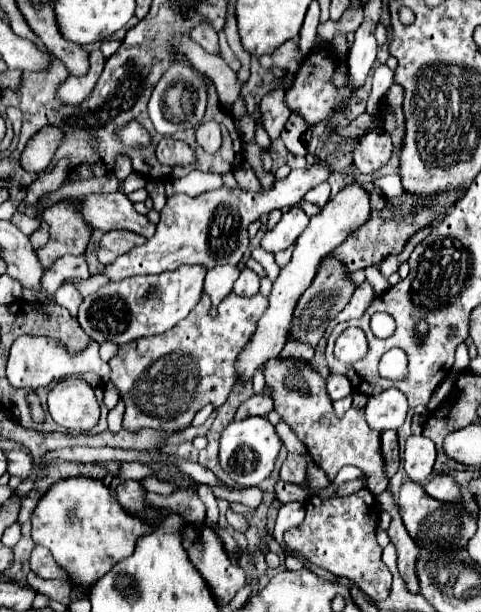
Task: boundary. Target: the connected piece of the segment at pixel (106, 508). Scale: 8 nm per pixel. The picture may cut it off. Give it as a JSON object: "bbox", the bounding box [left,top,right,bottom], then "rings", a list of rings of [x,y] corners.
{"bbox":[33,479,151,587],"rings":[[[65,479],[53,485],[33,511],[35,543],[47,547],[75,585],[81,587],[91,587],[119,559],[131,555],[137,539],[151,531],[149,523],[125,513],[117,497],[111,497],[109,489],[93,479]]]}

